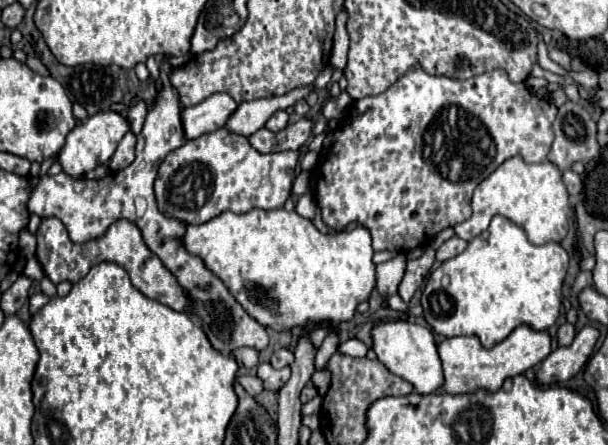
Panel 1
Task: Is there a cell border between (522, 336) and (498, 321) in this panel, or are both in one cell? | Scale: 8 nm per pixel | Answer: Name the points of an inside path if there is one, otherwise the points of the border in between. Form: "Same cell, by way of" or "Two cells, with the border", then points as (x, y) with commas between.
Two cells, with the border (490, 349), (501, 343), (503, 339), (506, 339), (519, 325), (529, 325), (529, 327), (537, 331), (548, 330)

